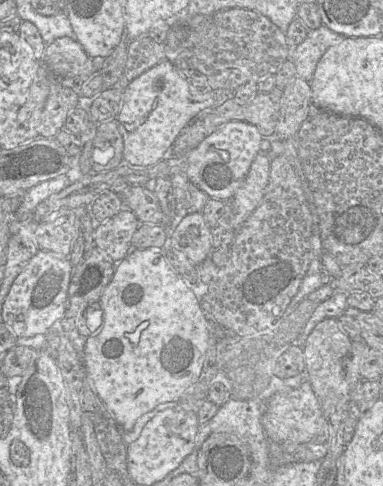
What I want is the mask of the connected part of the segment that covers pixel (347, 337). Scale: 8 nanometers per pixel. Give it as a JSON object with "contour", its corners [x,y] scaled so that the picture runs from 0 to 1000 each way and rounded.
{"contour":[[[893,646],[883,656],[851,654],[838,660],[791,712],[799,780],[812,788],[851,862],[877,844],[885,823],[916,811],[914,792],[898,774],[898,741],[924,700],[945,700],[940,669],[919,650]]]}

